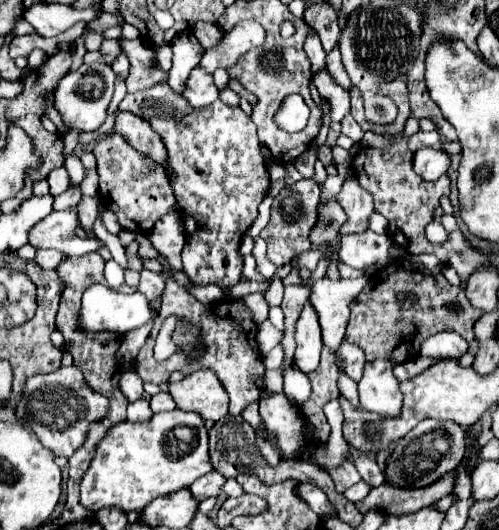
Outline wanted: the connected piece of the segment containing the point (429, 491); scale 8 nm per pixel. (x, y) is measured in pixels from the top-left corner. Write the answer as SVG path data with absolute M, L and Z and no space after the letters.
M457 470L441 476L439 480L435 480L433 484L425 486L425 488L413 488L413 490L401 490L401 488L393 488L389 484L381 484L379 488L371 488L371 492L357 502L357 510L359 512L367 512L369 508L373 508L375 504L381 504L383 510L387 514L403 514L403 512L413 512L417 508L423 506L431 506L437 500L441 500L443 496L447 496L457 480Z

